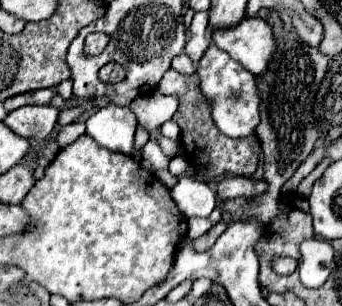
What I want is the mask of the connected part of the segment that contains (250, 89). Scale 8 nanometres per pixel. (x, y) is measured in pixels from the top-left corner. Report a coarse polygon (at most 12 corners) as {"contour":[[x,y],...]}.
{"contour":[[214,44],[198,62],[212,118],[230,138],[254,134],[254,76]]}

